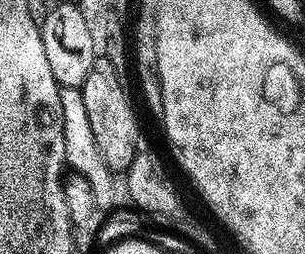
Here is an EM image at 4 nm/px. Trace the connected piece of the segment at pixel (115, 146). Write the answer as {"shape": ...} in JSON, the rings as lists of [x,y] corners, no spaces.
{"shape":[[[100,57],[93,64],[89,76],[85,76],[81,89],[86,115],[90,127],[93,128],[93,137],[101,160],[112,172],[125,172],[133,164],[140,149],[141,137],[137,132],[136,107],[127,99],[127,90],[119,79],[118,68],[109,59]]]}

